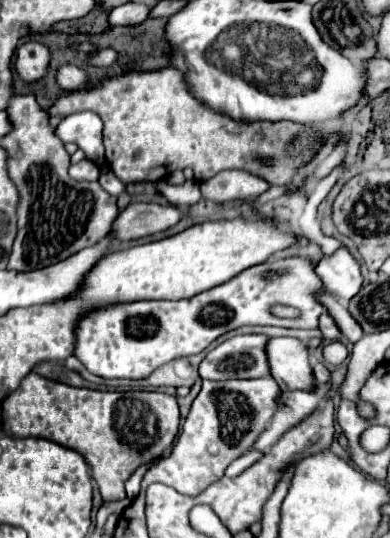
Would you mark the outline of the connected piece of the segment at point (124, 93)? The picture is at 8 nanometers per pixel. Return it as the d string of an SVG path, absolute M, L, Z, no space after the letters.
M174 66L156 72L128 72L104 80L92 90L68 92L60 96L48 112L56 116L78 110L92 110L102 118L106 162L126 184L168 178L174 170L184 170L186 166L192 168L194 178L202 182L226 168L238 168L264 178L268 184L288 184L294 178L294 168L302 164L302 148L288 150L286 144L290 144L306 124L302 126L288 120L238 122L198 100L190 92L184 74Z

